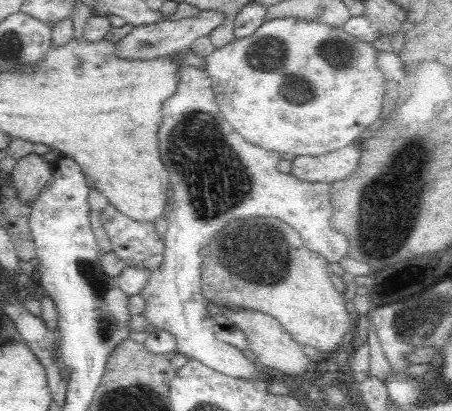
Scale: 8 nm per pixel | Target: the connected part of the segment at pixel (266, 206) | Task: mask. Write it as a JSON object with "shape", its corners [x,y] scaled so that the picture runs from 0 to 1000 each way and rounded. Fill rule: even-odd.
{"shape":[[[398,161],[389,170],[389,229],[358,253],[358,297],[350,307],[350,365],[376,428],[385,496],[372,506],[372,564],[363,584],[363,633],[314,701],[323,735],[319,769],[327,788],[372,803],[389,818],[394,856],[509,920],[566,929],[588,925],[584,895],[553,881],[540,856],[500,837],[473,813],[473,779],[451,754],[447,637],[442,608],[491,569],[513,535],[531,530],[615,530],[668,579],[681,608],[712,618],[726,642],[770,623],[774,589],[765,569],[735,555],[735,472],[726,448],[677,448],[646,423],[615,418],[624,375],[544,350],[513,321],[478,253],[469,190],[460,170]]]}

